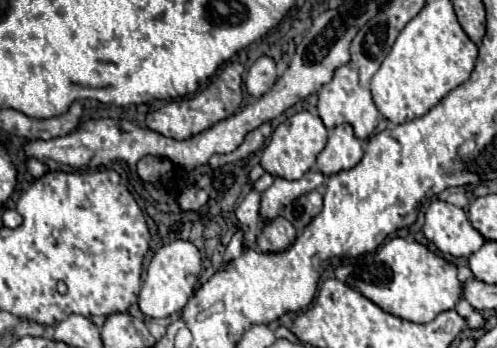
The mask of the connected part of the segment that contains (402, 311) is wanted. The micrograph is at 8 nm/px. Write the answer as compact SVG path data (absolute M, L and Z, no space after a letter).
M399 236L379 246L375 254L371 252L339 266L335 270L335 278L359 290L389 314L409 322L431 322L437 314L455 310L463 300L463 282L457 278L457 266L431 252L427 246Z

